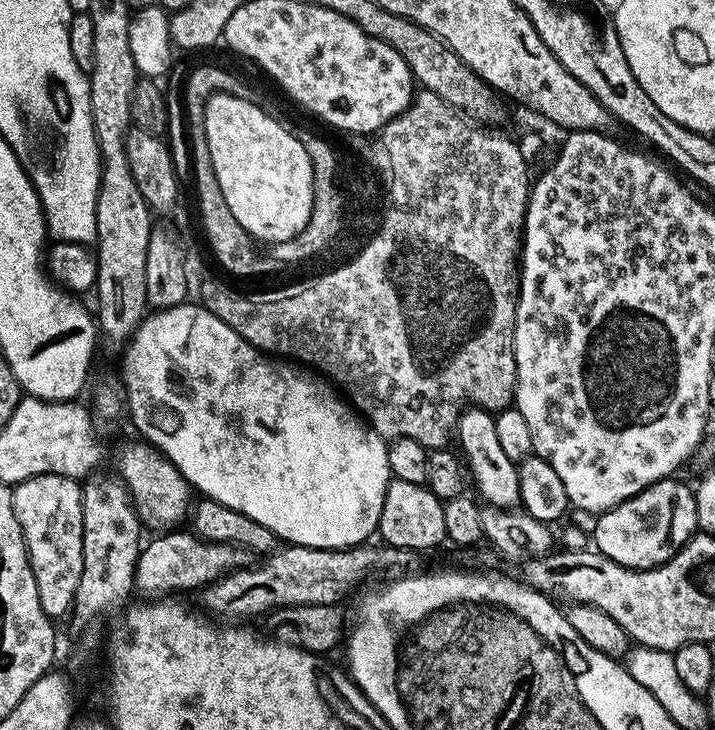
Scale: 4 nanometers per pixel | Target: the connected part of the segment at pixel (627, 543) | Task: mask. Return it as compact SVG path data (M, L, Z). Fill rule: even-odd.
M676 479L660 480L608 512L599 513L595 551L627 568L656 568L674 558L676 551L698 532L695 491Z

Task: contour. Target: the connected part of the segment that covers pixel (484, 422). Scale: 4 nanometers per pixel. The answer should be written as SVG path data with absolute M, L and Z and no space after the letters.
M476 405L465 407L459 416L456 424L456 440L462 446L462 458L465 462L469 477L474 480L474 484L484 502L489 507L513 509L520 501L519 478L520 472L517 463L514 464L505 448L498 432L497 420L493 413L485 411Z

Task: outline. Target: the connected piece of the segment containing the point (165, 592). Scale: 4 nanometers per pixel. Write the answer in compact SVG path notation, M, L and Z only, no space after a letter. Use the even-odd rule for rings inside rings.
M164 530L152 541L145 543L140 549L140 557L136 563L136 580L134 588L144 598L166 598L171 594L180 594L183 588L207 586L229 576L239 568L250 568L254 563L253 553L233 544L215 544L209 540L201 540L191 531Z

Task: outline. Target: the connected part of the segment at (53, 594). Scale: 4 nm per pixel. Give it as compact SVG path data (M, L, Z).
M31 476L12 488L14 518L22 526L28 561L38 584L38 602L53 618L67 617L82 578L82 498L81 485L65 476Z

